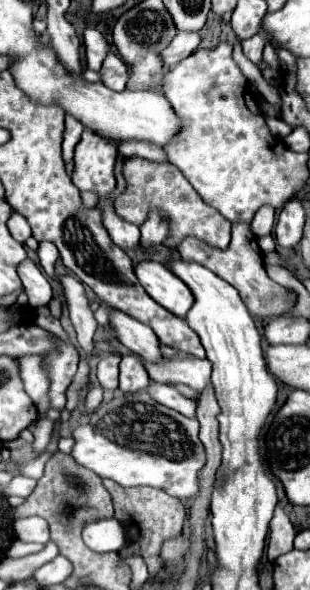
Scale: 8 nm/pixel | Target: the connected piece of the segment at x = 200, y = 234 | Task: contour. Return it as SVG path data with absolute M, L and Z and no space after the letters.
M124 158L124 178L128 182L128 188L114 202L116 214L130 224L142 226L148 218L148 212L152 208L158 208L168 220L170 234L164 240L164 246L168 250L178 250L178 244L188 236L194 236L200 242L206 242L208 246L220 250L224 250L230 244L230 220L226 220L216 208L208 206L176 166L158 164L142 158Z

